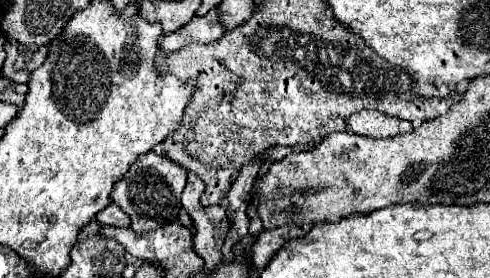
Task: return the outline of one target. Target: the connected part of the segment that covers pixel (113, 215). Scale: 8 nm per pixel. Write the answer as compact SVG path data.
M108 204L108 208L104 208L102 212L96 214L96 220L100 224L110 224L110 226L128 226L130 224L130 218L116 204Z

